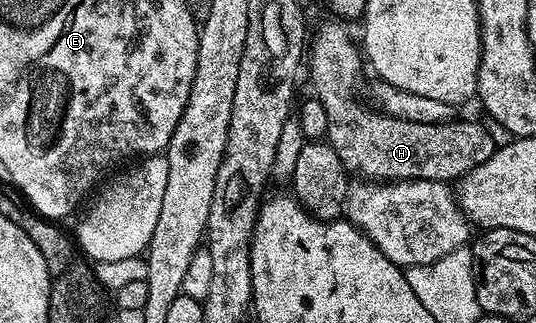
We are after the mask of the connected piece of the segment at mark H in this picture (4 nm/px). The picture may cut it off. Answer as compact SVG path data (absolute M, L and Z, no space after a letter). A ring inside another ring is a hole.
M339 22L336 23L324 23L316 31L316 36L311 36L310 39L310 54L307 56L307 64L310 65L310 71L312 73L312 83L316 86L314 91L315 98L320 99L322 105L326 109L326 121L328 122L328 131L326 134L326 142L334 149L334 153L338 153L338 157L342 157L342 165L353 176L359 177L364 181L395 181L395 180L411 180L411 179L429 179L429 180L448 180L456 181L461 177L468 174L469 171L474 170L478 165L482 165L482 161L486 161L491 155L496 152L498 146L497 140L492 140L492 135L483 127L480 123L460 123L460 121L453 121L440 124L418 124L413 121L396 120L392 116L385 115L380 110L377 110L375 106L369 105L367 102L359 103L356 100L356 58L361 58L362 51L354 40L348 36L348 31Z

